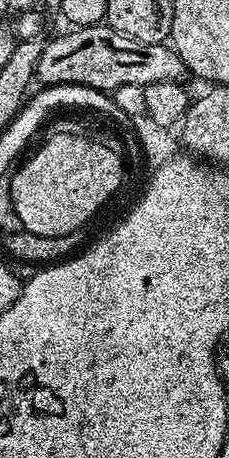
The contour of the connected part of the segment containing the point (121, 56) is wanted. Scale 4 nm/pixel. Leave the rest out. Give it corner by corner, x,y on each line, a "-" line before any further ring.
107,25
68,29
65,35
60,35
57,39
50,41
47,40
42,49
42,57
38,57
38,65
36,66
36,79
41,84
57,87
63,83
73,83
74,85
93,87
105,93
118,89
118,85
142,85
145,87
158,81
175,83
183,80
185,78
183,75
186,75
184,62
168,43
134,41
134,37
126,37

